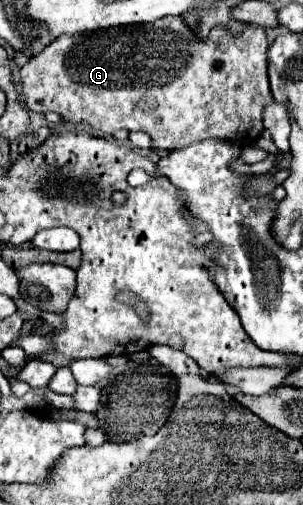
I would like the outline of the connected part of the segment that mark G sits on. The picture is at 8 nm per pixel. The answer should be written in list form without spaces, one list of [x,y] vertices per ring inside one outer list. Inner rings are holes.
[[[163,17],[155,23],[147,23],[147,25],[125,25],[125,27],[111,27],[111,29],[99,29],[99,31],[91,31],[91,33],[75,33],[75,35],[63,35],[59,39],[53,41],[53,45],[47,45],[37,57],[29,59],[27,65],[21,67],[21,93],[25,95],[25,103],[31,111],[37,113],[47,113],[47,111],[55,111],[63,117],[63,121],[67,123],[87,123],[95,129],[101,129],[105,135],[111,135],[117,129],[127,129],[127,131],[143,131],[151,137],[151,147],[153,149],[177,149],[177,147],[185,147],[191,145],[195,141],[207,139],[207,137],[225,137],[241,147],[247,145],[255,145],[255,141],[259,139],[261,131],[263,131],[263,117],[261,111],[267,103],[271,103],[273,95],[269,91],[269,77],[267,77],[267,51],[269,51],[269,41],[265,35],[265,29],[259,25],[247,25],[241,33],[231,31],[225,25],[217,25],[215,29],[211,29],[207,39],[197,39],[195,33],[191,33],[191,29],[187,27],[187,23],[181,17]]]

